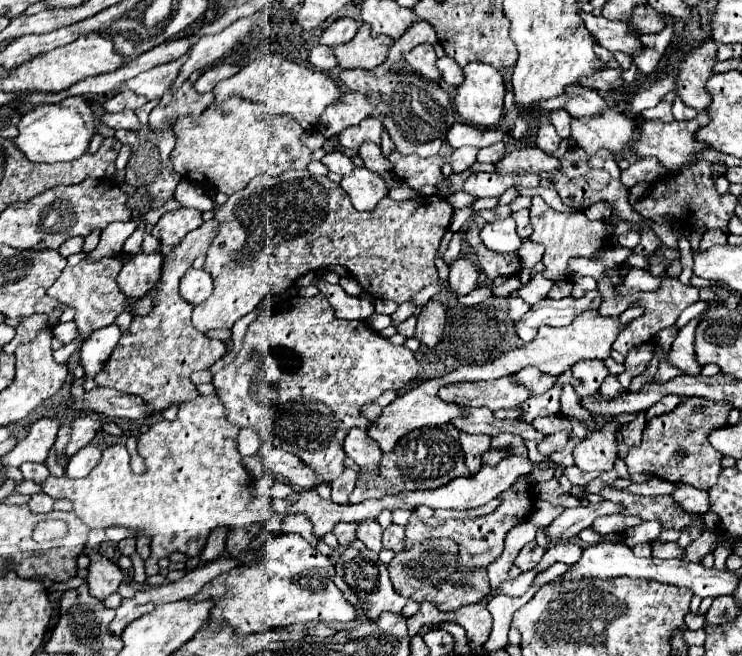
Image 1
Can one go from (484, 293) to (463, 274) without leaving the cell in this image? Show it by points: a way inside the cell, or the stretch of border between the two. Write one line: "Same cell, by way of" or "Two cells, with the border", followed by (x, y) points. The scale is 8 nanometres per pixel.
Two cells, with the border (456, 297), (465, 296), (468, 293), (472, 292), (473, 290), (477, 289), (478, 287)

